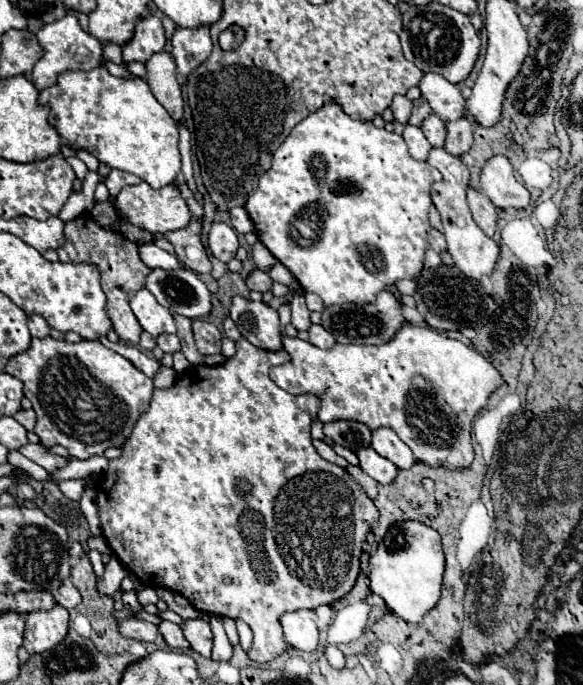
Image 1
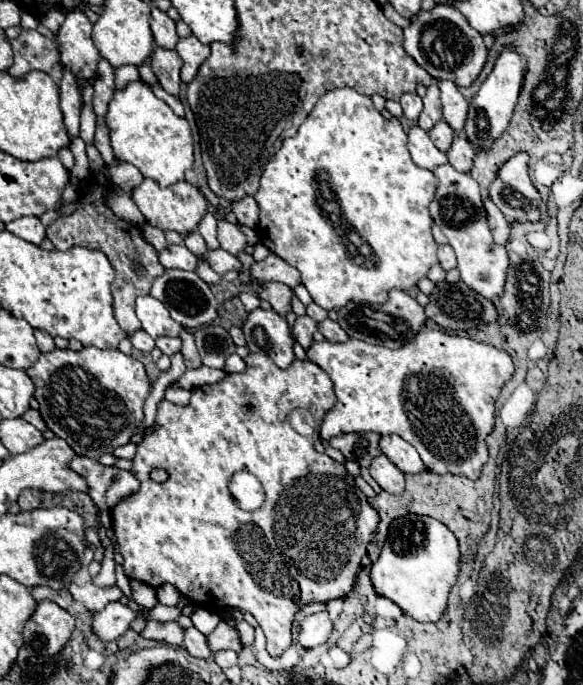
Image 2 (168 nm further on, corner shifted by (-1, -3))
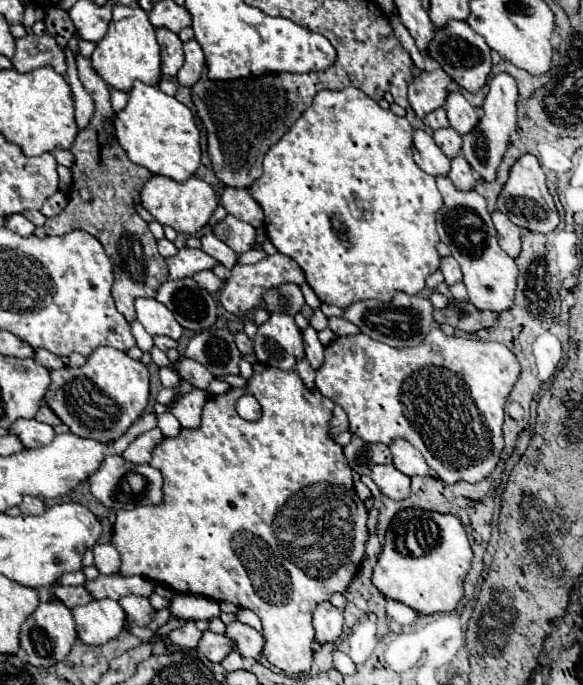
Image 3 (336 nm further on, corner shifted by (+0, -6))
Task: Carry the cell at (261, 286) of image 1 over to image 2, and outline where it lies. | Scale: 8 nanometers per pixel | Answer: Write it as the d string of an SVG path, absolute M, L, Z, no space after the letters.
M261 283L257 287L259 299L265 299L271 303L273 311L279 315L287 315L291 311L291 299L293 299L293 289L283 285L283 283Z

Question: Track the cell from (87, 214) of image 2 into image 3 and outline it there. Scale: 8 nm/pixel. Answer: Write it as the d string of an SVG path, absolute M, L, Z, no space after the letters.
M78 54L78 76L84 84L84 90L94 100L94 116L90 124L76 136L74 146L70 148L76 156L72 166L72 188L68 192L68 206L54 218L48 218L44 230L48 236L64 236L74 230L84 230L102 242L106 256L114 264L114 286L112 298L116 302L118 312L128 320L136 320L134 300L136 298L154 298L160 284L168 280L166 260L158 254L156 238L148 230L148 224L136 214L134 202L140 202L140 188L152 176L146 168L134 166L124 150L118 144L110 144L108 136L102 128L104 118L114 118L114 110L110 106L108 84L92 70L90 60Z

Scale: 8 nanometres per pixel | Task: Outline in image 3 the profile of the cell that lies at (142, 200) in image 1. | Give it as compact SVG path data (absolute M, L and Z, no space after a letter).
M152 176L140 190L140 202L156 218L156 222L160 222L162 226L172 226L176 232L184 232L190 236L198 234L208 224L212 212L218 206L212 186L196 176L182 184L166 176Z

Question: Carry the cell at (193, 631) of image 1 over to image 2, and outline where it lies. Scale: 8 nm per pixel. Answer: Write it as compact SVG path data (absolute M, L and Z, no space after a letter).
M221 621L217 625L217 629L207 635L207 641L209 641L209 647L211 647L213 653L217 653L221 649L233 649L233 651L243 649L239 631L235 627L231 627L227 621Z

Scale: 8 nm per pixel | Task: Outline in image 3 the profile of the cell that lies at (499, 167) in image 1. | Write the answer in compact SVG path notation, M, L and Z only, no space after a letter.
M524 154L520 160L516 160L516 164L510 168L510 178L504 184L502 192L498 194L498 204L496 208L500 212L504 212L516 226L522 226L526 230L532 232L542 232L548 234L558 226L558 210L554 206L552 196L548 194L546 182L544 182L544 172L538 164L538 158L532 154Z

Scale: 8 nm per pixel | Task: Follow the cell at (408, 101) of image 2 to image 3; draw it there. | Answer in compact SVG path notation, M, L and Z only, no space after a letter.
M424 70L420 78L414 78L408 90L408 102L418 118L424 118L428 112L440 108L446 100L450 76L444 70Z

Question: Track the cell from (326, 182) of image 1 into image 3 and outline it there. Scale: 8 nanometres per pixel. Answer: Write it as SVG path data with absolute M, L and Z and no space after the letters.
M358 88L318 92L298 122L268 150L264 174L248 190L264 210L268 240L280 254L298 262L322 304L348 308L368 298L390 302L398 290L420 294L426 276L438 270L436 212L442 206L442 196L436 180L412 160L410 122L382 110Z

